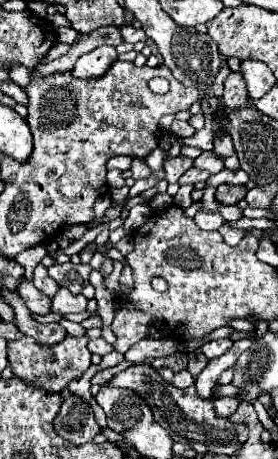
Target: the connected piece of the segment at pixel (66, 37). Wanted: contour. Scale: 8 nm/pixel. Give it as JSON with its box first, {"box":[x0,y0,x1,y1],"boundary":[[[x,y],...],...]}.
{"box":[55,27,79,44],"boundary":[[[57,27],[55,29],[57,42],[72,44],[79,33],[73,28]]]}

